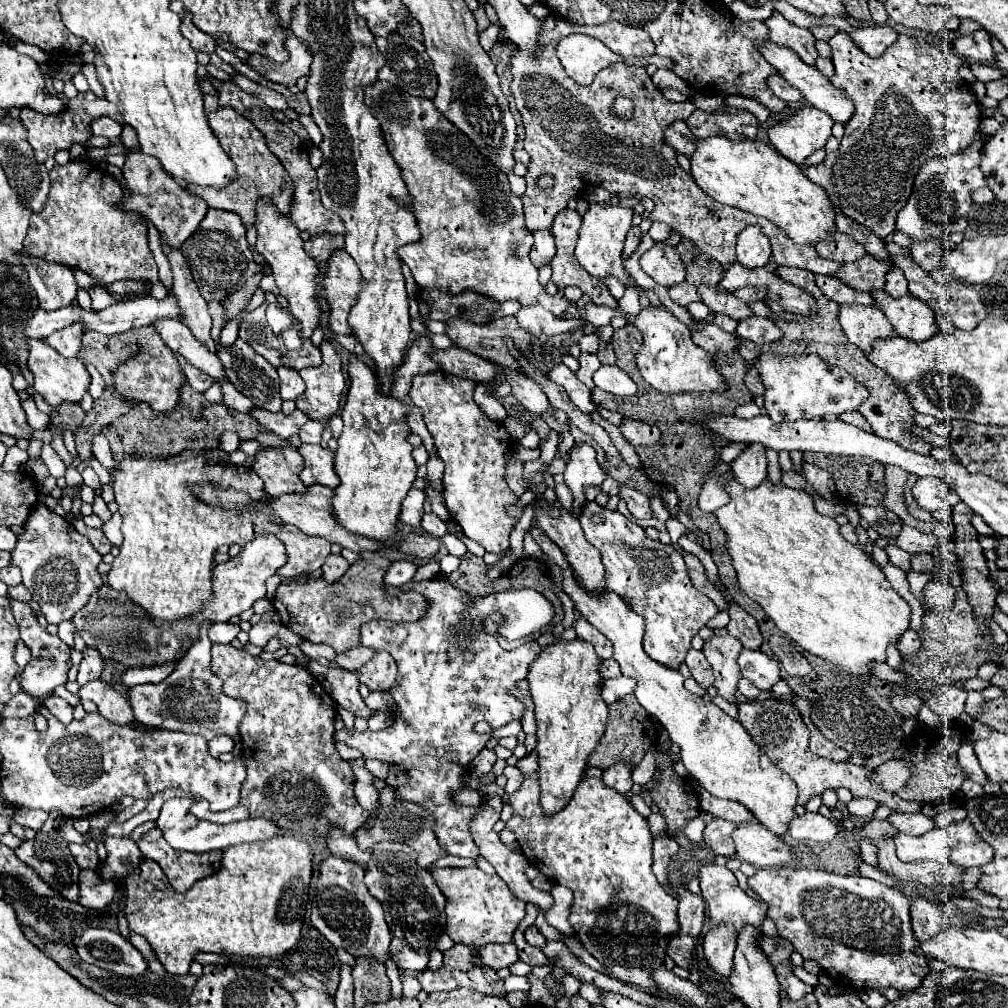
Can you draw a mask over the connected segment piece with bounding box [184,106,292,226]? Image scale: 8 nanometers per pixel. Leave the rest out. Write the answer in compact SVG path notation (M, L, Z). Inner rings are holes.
M218 106L218 110L208 112L208 124L214 130L214 136L220 140L222 150L234 162L236 178L226 188L222 186L220 190L216 190L212 186L184 186L184 190L200 196L212 208L236 212L242 218L244 226L254 224L256 200L262 196L270 196L274 200L274 204L278 206L278 210L282 214L288 214L290 200L292 200L292 180L286 174L280 160L268 150L264 134L252 122L248 122L248 118L244 118L242 114L236 114L236 110L232 110L230 106Z

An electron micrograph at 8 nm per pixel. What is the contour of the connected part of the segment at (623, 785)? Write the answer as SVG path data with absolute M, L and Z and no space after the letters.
M616 762L616 766L610 766L608 770L604 770L602 778L604 778L604 782L608 782L608 786L626 794L626 792L630 792L630 788L634 784L632 770L634 770L634 766L628 766L628 762Z

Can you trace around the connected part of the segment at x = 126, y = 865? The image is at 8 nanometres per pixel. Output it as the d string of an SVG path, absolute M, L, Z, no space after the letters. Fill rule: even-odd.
M106 836L106 850L108 856L100 864L98 872L104 880L124 880L142 860L142 854L130 838L114 838Z

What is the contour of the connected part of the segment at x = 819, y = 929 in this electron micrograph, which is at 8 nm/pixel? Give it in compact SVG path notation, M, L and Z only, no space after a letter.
M766 868L758 870L756 876L748 878L748 886L760 894L768 904L768 916L774 920L778 934L792 942L794 950L804 956L804 960L818 962L820 968L834 982L854 982L844 984L846 990L868 990L878 986L892 986L900 992L914 990L920 986L924 974L930 972L928 958L912 954L918 940L914 940L910 924L910 904L912 900L886 884L864 876L840 876L818 868Z

